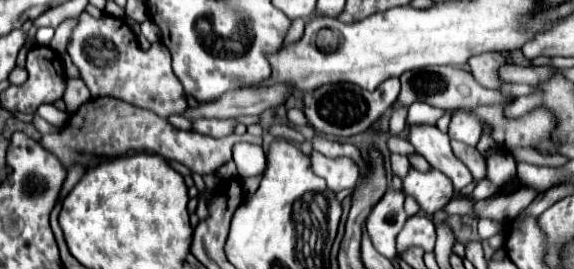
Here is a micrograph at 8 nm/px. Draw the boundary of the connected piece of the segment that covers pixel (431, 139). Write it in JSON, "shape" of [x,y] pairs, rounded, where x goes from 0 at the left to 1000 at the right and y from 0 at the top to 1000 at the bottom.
{"shape":[[[746,457],[714,465],[711,524],[756,628],[770,636],[774,651],[780,651],[787,665],[794,710],[801,710],[805,695],[812,695],[826,673],[815,621],[791,584],[780,502],[770,494],[767,480],[760,480],[760,465],[746,465]]]}

